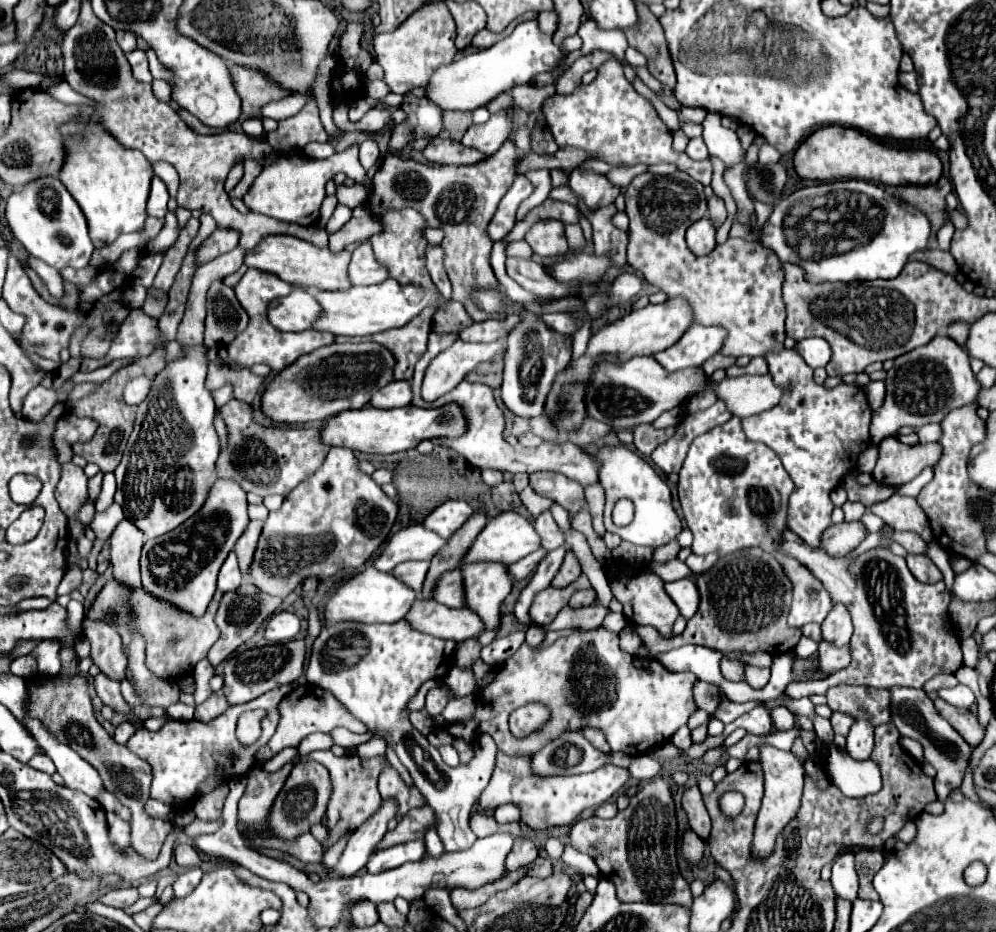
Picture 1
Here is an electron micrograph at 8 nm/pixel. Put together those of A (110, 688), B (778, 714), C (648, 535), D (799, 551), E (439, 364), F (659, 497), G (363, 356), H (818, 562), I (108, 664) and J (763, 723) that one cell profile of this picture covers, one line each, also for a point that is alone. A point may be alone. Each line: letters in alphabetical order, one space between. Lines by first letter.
A
B
C F
D H
E
G
I
J

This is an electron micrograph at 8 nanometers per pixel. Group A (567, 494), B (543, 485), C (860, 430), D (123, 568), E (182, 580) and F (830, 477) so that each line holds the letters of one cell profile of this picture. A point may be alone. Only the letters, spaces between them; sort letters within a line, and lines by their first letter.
A B
C F
D
E

